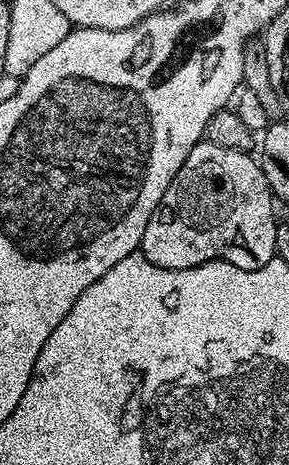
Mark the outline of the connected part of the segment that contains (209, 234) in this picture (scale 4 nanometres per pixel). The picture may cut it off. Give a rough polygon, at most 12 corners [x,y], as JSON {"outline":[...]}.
{"outline":[[207,138],[139,232],[152,263],[263,259],[261,165]]}

